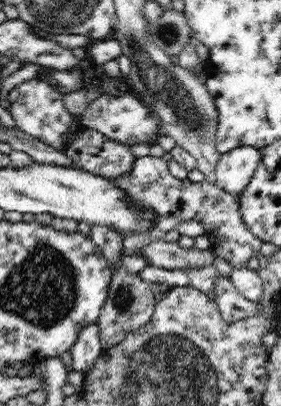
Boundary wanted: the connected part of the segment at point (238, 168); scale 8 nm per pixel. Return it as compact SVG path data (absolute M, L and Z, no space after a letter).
M242 145L225 152L214 172L214 184L226 192L238 195L259 167L261 152L256 147Z

